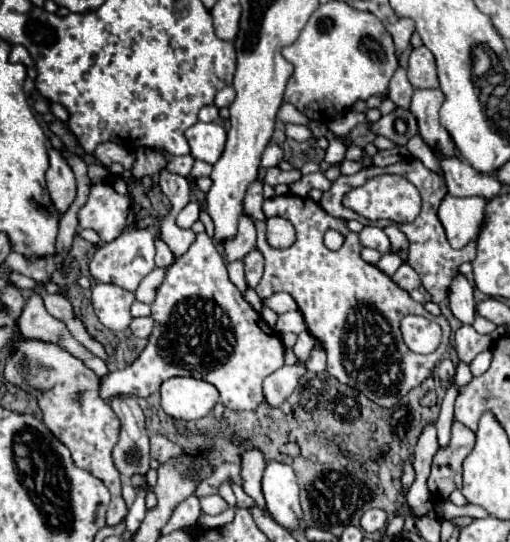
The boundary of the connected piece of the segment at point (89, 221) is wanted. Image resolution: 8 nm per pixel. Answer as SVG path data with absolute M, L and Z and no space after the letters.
M91 185L89 201L79 211L79 227L95 229L103 243L117 239L127 225L129 197L119 195L111 185Z

